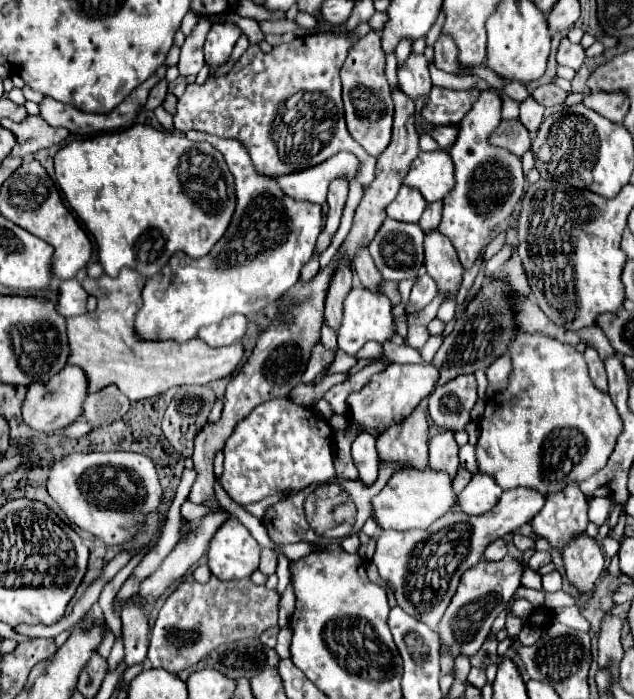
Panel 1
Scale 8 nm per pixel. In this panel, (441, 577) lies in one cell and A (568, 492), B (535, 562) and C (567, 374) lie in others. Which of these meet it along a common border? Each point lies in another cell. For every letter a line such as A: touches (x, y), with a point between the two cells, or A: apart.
A: touches (540, 510)
B: apart
C: touches (528, 487)

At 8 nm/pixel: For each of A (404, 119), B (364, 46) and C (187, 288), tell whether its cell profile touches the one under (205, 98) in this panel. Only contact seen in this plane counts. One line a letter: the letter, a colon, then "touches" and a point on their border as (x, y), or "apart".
A: touches (357, 206)
B: touches (343, 105)
C: touches (236, 139)

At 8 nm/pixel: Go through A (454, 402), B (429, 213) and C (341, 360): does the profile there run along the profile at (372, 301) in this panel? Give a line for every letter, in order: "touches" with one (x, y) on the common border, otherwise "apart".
A: apart
B: apart
C: touches (345, 352)

